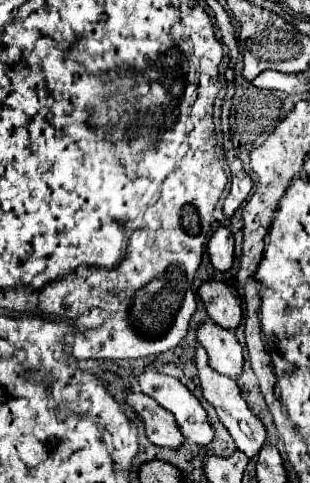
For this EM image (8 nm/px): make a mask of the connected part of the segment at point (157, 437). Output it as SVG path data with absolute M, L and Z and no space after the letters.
M133 389L125 391L125 403L137 413L137 417L145 425L147 439L159 447L179 447L183 443L183 435L179 433L175 419L169 411L161 409L157 401L149 399L143 393L135 393Z

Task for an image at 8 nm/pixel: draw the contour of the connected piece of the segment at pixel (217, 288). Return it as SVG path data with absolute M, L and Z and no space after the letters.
M203 281L197 289L209 317L225 327L235 329L241 321L241 303L239 297L233 293L231 287L227 287L221 281Z

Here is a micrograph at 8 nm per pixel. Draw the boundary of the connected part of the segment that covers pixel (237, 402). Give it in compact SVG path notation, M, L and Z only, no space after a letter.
M197 345L195 349L195 365L197 365L197 375L199 375L199 381L201 381L201 391L203 391L203 397L207 403L211 403L221 419L221 423L225 425L225 429L231 433L231 437L235 439L235 445L239 451L243 451L247 457L255 457L257 451L263 447L265 443L265 429L263 429L263 423L251 413L251 409L247 407L245 399L241 397L241 391L235 383L235 379L231 377L225 377L225 375L219 375L215 373L209 363L207 363L207 353L201 345Z

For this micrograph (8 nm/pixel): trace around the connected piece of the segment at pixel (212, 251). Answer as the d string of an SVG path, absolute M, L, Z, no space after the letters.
M221 225L209 239L207 243L207 253L209 253L209 259L213 263L215 269L219 271L227 271L233 263L233 247L235 241L233 241L233 235L231 235L231 229Z

